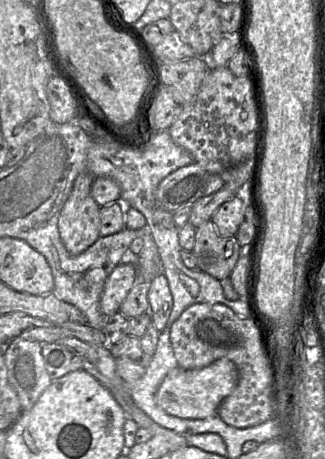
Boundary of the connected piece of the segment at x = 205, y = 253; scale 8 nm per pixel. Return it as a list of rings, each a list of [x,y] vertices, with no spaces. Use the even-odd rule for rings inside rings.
[[[208,220],[196,228],[192,252],[197,258],[198,269],[220,281],[230,276],[242,247],[235,236],[220,236]]]

